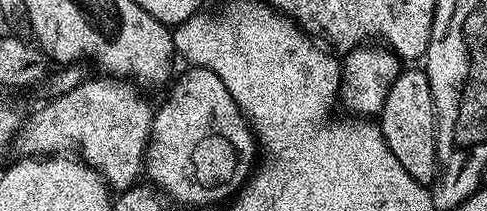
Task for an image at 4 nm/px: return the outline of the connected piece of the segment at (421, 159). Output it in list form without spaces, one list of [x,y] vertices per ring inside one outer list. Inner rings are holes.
[[[423,69],[416,71],[401,70],[400,76],[390,85],[390,93],[386,93],[384,108],[378,116],[380,132],[384,134],[384,146],[394,153],[394,157],[402,164],[402,169],[414,177],[414,181],[425,185],[435,184],[438,178],[438,164],[436,161],[436,106],[432,100],[432,90],[428,74]]]

